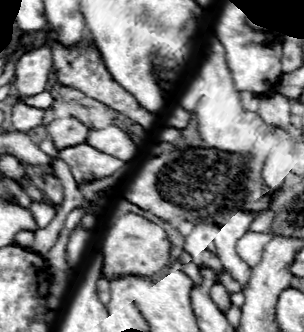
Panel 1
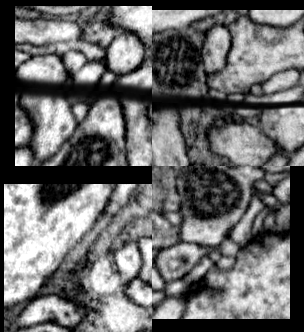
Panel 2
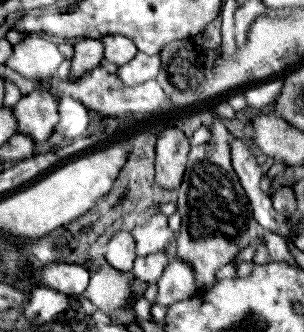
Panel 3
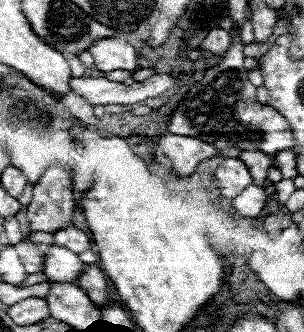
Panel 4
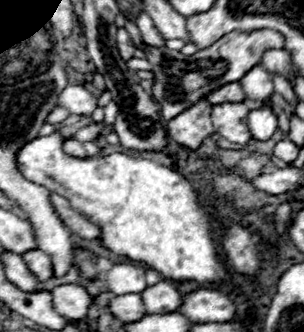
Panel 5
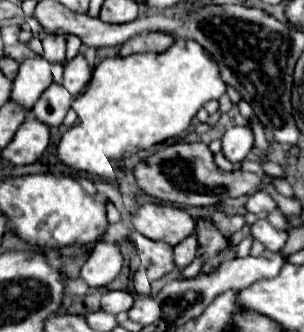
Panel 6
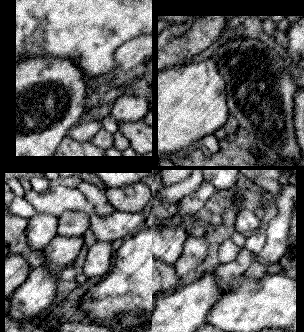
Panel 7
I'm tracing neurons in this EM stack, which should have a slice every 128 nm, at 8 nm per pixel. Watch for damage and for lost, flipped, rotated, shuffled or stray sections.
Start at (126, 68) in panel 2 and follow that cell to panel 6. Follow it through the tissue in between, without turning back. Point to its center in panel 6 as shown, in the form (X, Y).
(117, 9)

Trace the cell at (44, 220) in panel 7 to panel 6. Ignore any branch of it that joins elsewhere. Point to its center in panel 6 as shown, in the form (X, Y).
(34, 77)

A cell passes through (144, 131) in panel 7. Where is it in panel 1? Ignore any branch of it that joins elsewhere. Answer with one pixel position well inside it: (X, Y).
(113, 141)

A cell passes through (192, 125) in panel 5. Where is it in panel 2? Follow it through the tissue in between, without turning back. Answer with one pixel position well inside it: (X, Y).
(166, 147)

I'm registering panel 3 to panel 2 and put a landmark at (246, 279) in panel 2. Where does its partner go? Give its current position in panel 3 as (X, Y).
(263, 297)

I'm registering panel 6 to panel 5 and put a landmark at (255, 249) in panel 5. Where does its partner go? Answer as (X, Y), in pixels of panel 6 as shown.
(39, 216)

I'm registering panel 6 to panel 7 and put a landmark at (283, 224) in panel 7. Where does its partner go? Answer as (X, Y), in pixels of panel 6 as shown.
(287, 207)

